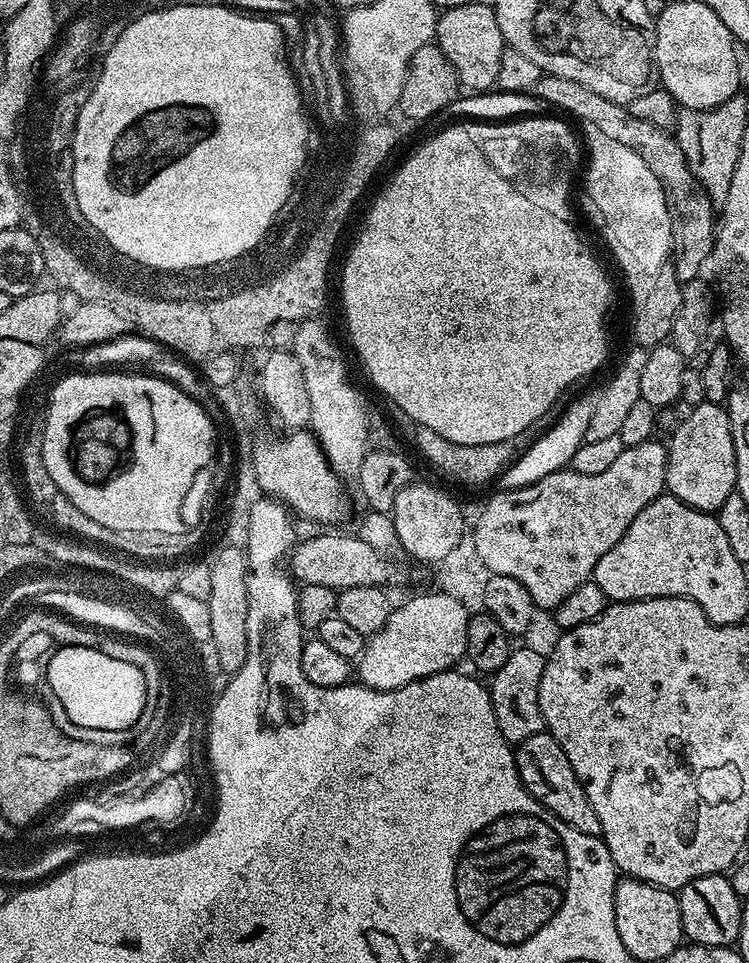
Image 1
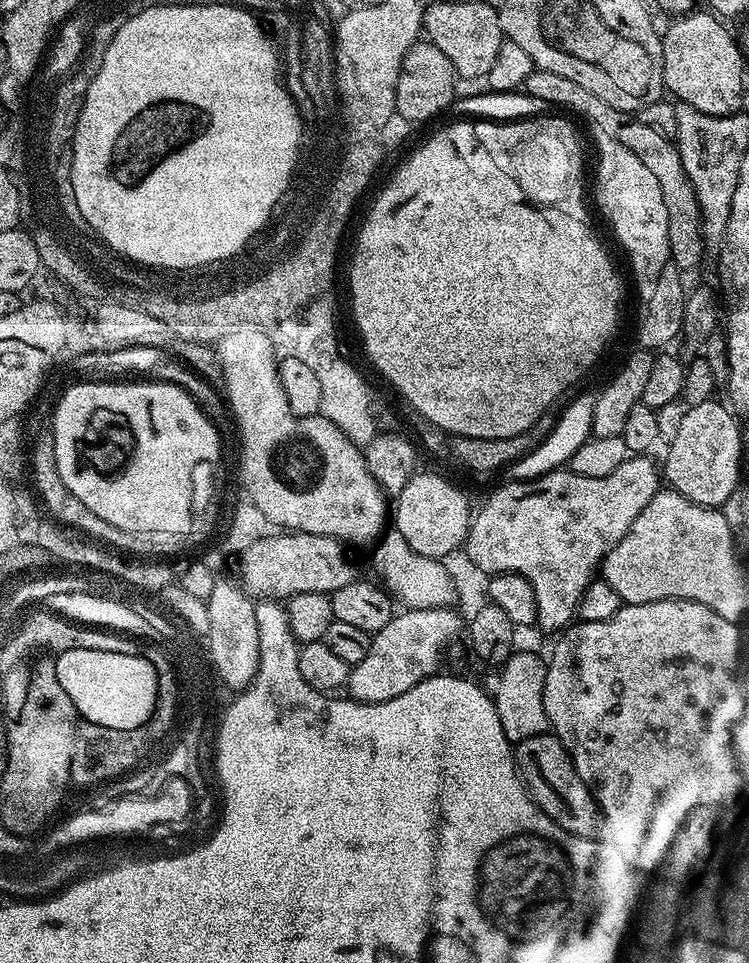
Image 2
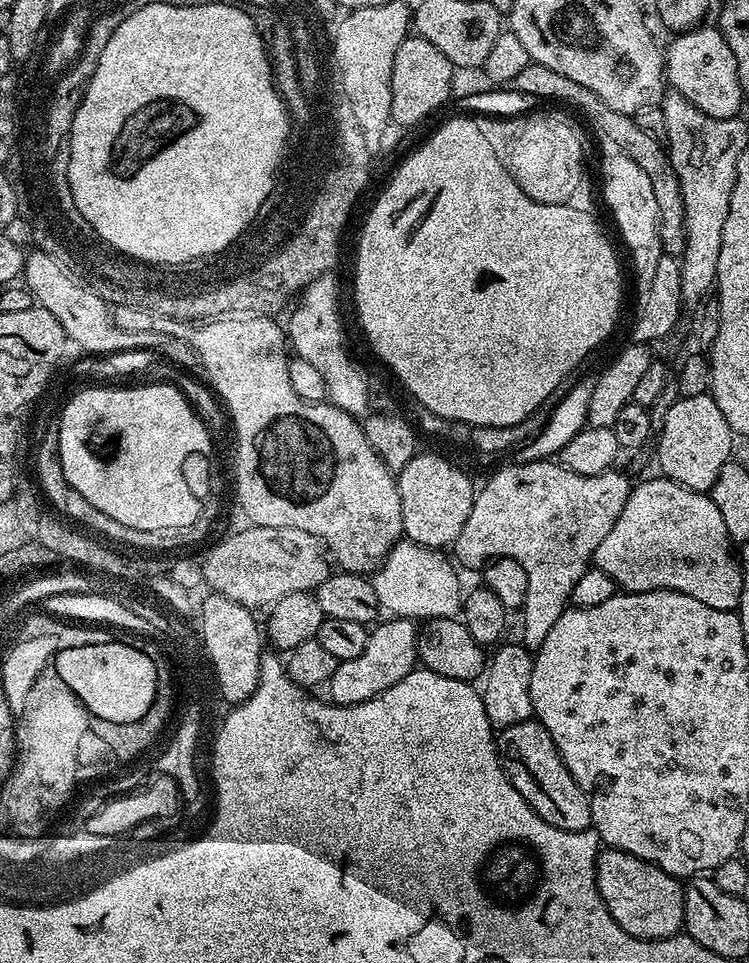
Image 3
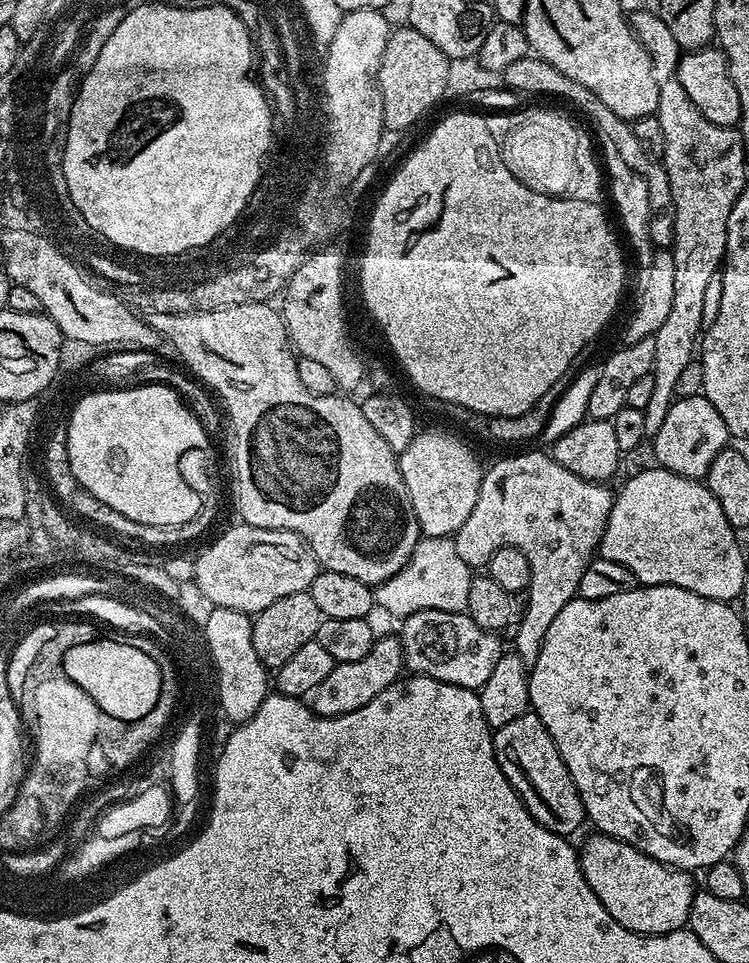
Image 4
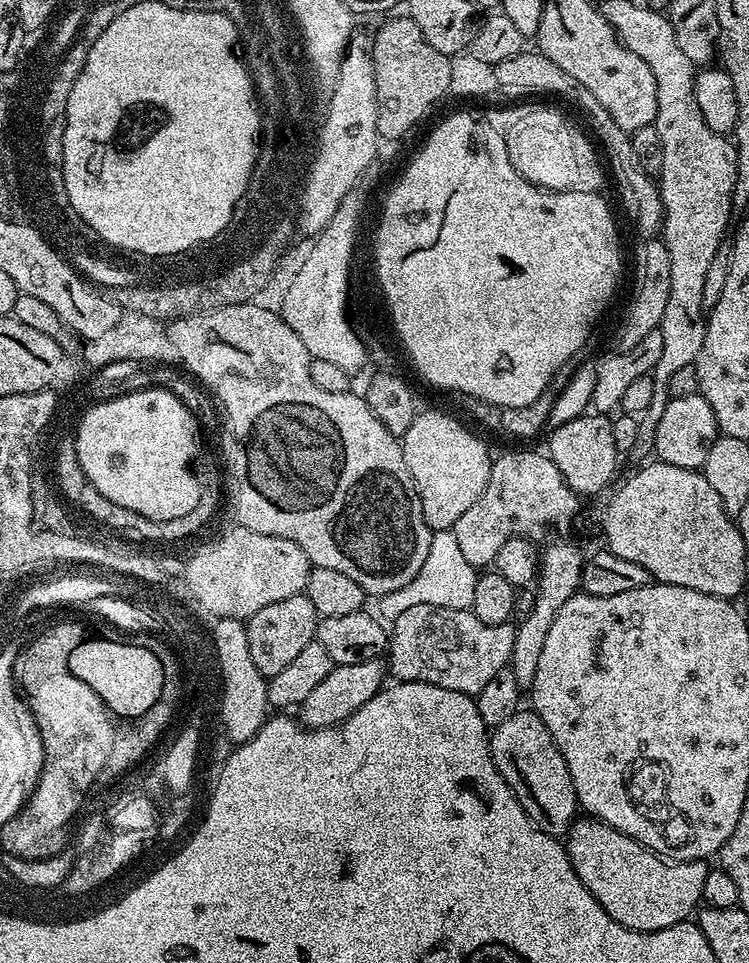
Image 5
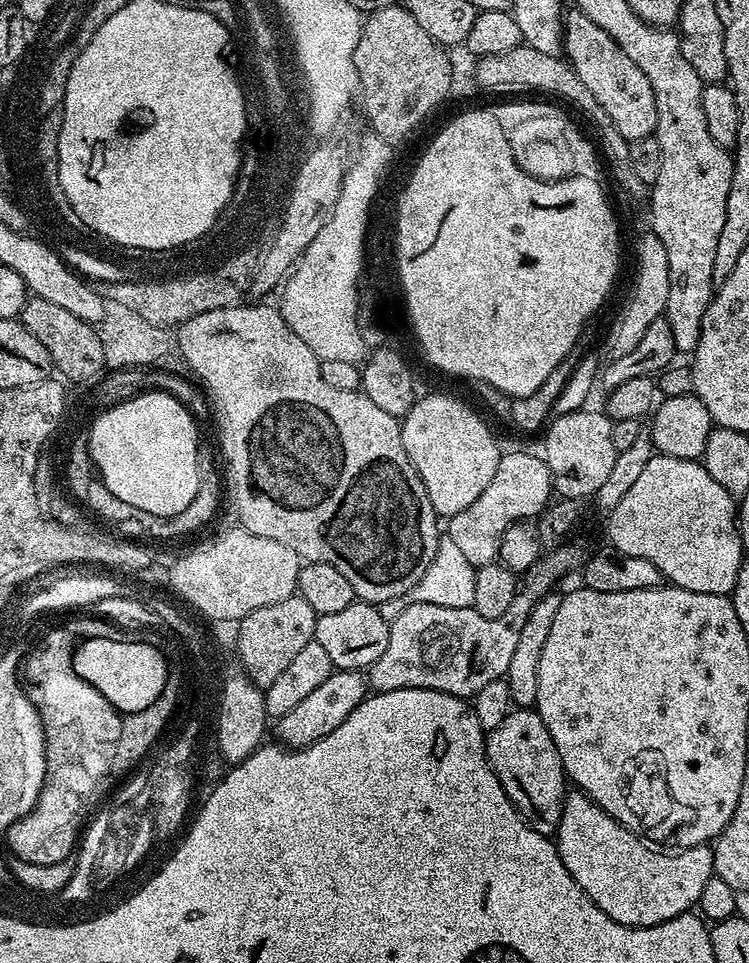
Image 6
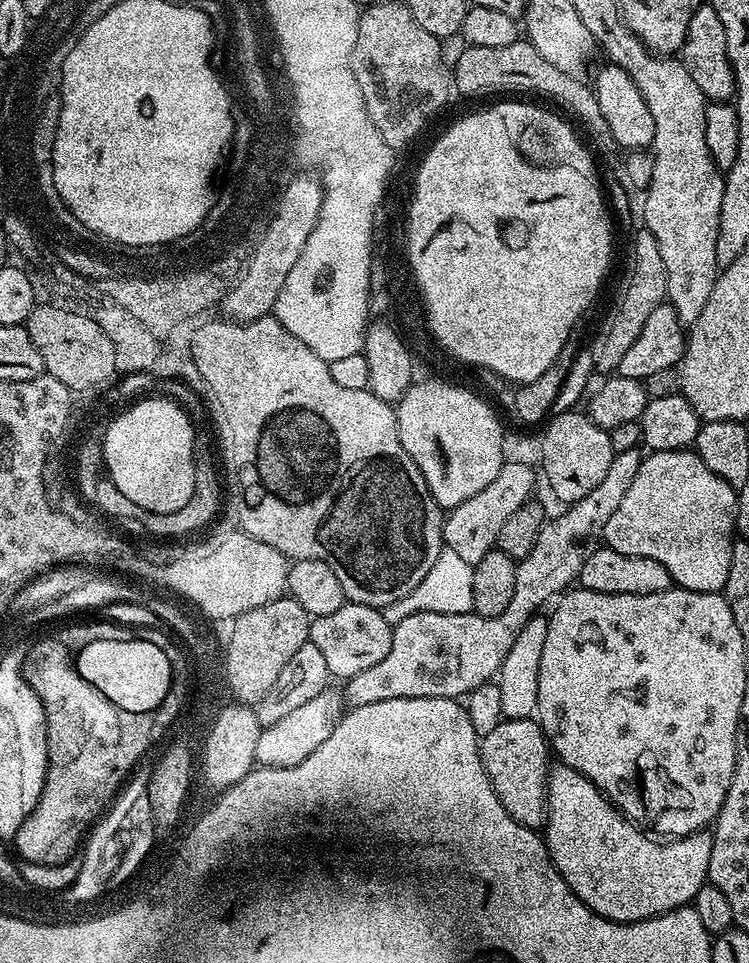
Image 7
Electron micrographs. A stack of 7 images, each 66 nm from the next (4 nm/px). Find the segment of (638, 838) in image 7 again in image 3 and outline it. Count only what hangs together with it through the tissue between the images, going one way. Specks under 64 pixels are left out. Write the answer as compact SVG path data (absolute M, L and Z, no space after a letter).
M605 847L596 857L596 885L606 910L610 910L614 922L618 922L626 934L639 940L667 940L681 931L684 923L684 890L681 881L669 872L663 872L657 864L639 860L617 848Z

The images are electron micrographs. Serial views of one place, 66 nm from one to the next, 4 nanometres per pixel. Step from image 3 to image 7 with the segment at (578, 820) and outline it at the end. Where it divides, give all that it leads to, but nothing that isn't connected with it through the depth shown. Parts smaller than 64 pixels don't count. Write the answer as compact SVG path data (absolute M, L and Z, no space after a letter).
M536 718L502 719L490 734L480 737L482 766L486 766L498 802L519 824L533 830L548 823L548 756L550 760L550 741Z

